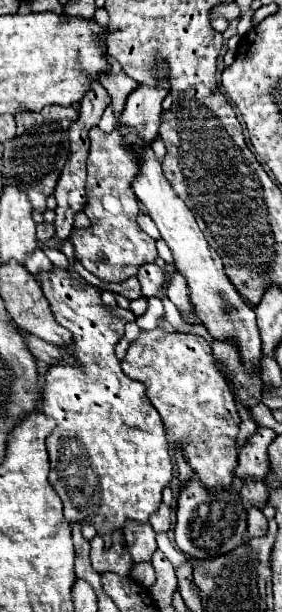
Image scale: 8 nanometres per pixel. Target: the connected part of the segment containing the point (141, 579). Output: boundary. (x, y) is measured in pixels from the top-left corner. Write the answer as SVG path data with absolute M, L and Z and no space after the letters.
M151 562L138 563L131 571L131 577L139 583L139 585L149 588L155 581L155 571Z

